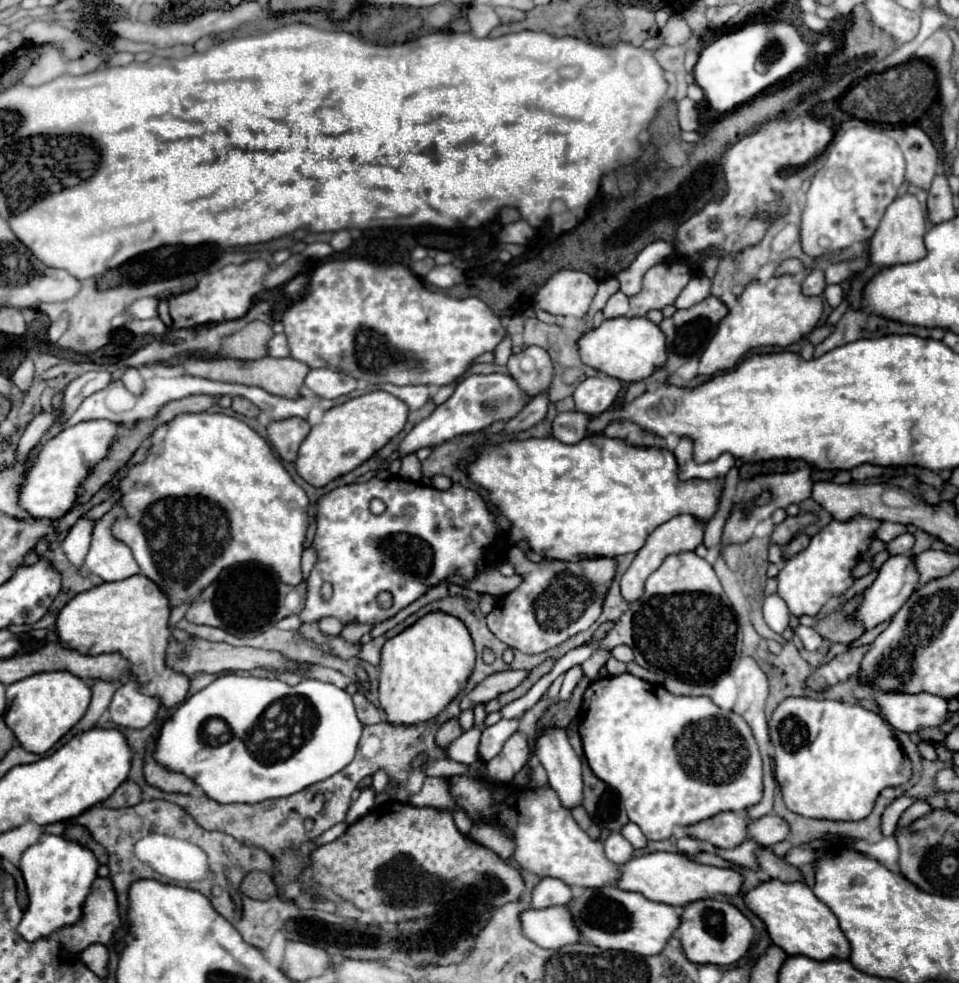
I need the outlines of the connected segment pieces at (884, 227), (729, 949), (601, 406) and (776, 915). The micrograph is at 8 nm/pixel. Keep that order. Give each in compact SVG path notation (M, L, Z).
M910 193L896 197L886 207L880 227L874 233L874 237L870 239L870 261L890 267L894 263L910 263L914 259L922 259L922 255L926 255L926 247L922 243L924 233L926 233L926 221L924 221L924 211L922 211L918 199Z
M708 897L700 901L686 903L680 911L680 943L684 955L692 963L714 963L714 965L732 965L746 955L754 941L754 927L734 905L720 897Z
M608 375L588 377L574 391L576 411L582 411L590 417L598 417L618 399L620 389L622 389L622 381L614 377Z
M770 879L744 893L746 907L764 921L766 931L774 945L784 949L788 955L806 955L816 961L826 959L848 959L850 945L838 927L836 915L812 893L812 889L802 881L780 881Z

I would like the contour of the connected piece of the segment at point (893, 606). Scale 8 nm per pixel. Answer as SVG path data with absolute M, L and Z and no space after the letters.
M892 555L880 567L880 573L878 573L878 579L874 581L874 585L862 593L864 601L862 601L862 607L858 609L858 619L862 621L862 625L866 629L872 629L878 623L890 619L908 601L908 597L914 593L914 589L918 585L918 577L920 575L918 575L916 561L912 555Z

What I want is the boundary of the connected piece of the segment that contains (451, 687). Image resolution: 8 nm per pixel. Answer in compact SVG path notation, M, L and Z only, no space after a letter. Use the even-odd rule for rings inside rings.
M434 611L390 637L380 653L380 705L392 725L422 723L438 715L468 681L474 669L474 645L466 623Z

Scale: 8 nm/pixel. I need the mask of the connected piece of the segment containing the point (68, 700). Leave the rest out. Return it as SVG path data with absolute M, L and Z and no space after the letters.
M40 671L6 687L8 709L4 719L26 751L42 755L82 719L90 705L90 695L90 687L70 671Z

